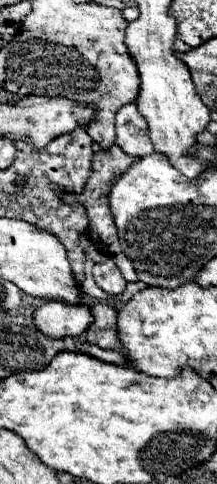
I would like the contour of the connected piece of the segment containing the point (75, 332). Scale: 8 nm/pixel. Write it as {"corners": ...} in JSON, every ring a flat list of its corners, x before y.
{"corners":[[45,302,35,308,33,322,43,336,49,338,65,338,79,336,93,322,93,314,89,306,67,306,65,302]]}

